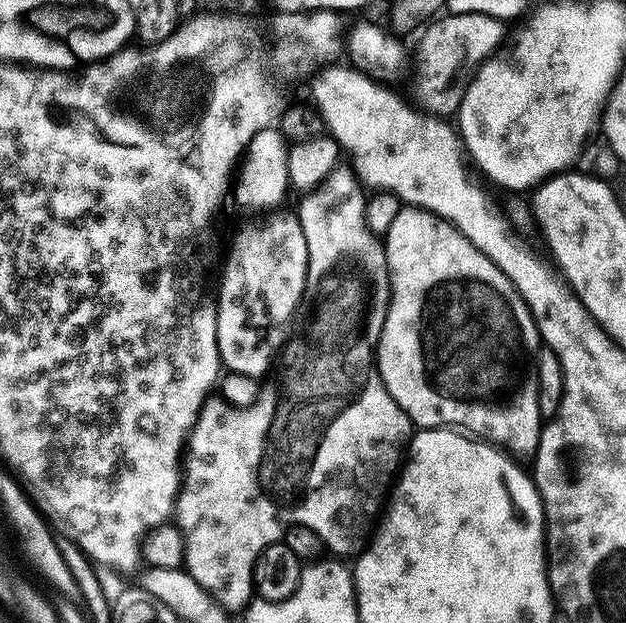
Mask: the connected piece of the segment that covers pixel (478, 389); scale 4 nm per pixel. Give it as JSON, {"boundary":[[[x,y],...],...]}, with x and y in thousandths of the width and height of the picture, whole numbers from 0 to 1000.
{"boundary":[[[650,327],[634,340],[634,347],[629,348],[615,374],[615,393],[618,433],[625,438],[625,488],[618,494],[618,512],[605,541],[602,586],[621,636],[628,636],[628,642],[634,642],[634,648],[653,666],[665,685],[732,687],[760,705],[776,706],[818,730],[853,730],[861,719],[861,698],[871,677],[871,666],[864,657],[861,596],[858,592],[858,563],[863,560],[864,544],[848,498],[835,486],[834,475],[823,467],[821,456],[794,432],[788,417],[775,413],[735,369],[728,369],[719,356],[712,356],[700,343],[674,337],[668,331]]]}

